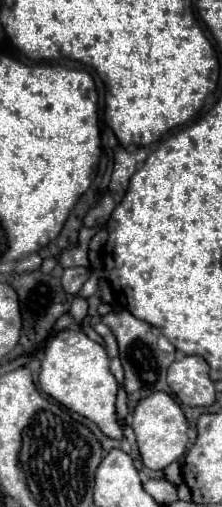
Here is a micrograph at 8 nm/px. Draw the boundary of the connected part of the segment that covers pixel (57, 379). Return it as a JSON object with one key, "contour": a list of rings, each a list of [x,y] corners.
{"contour":[[[75,326],[61,330],[51,340],[49,348],[41,358],[39,389],[61,402],[63,406],[75,410],[77,414],[93,420],[109,438],[119,442],[125,440],[121,426],[117,424],[115,412],[115,396],[117,396],[117,380],[109,370],[109,356],[99,342],[87,338],[87,334]]]}

